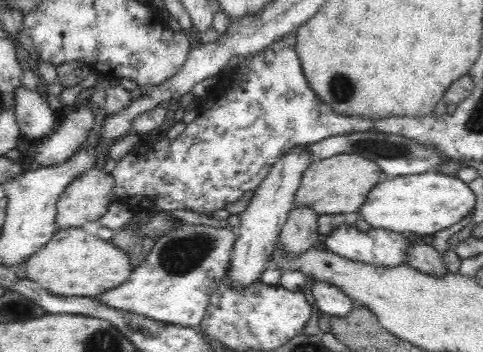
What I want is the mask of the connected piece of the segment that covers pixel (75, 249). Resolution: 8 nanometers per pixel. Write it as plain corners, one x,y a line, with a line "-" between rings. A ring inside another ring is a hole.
90,228
59,230
26,263
27,277
59,297
98,298
127,281
134,268
129,256

